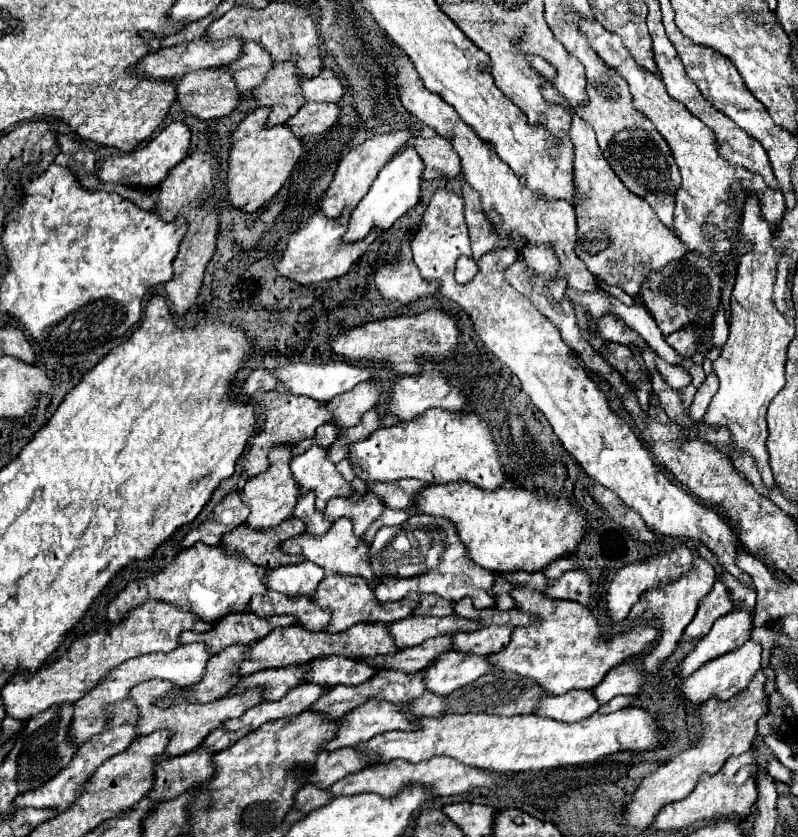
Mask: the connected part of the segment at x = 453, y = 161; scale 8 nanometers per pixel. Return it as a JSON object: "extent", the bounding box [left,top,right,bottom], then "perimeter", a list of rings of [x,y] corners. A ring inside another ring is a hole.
{"extent":[407,136,461,180],"perimeter":[[[443,136],[433,138],[411,138],[407,142],[409,146],[415,146],[421,160],[425,162],[425,180],[453,180],[461,174],[461,160],[459,154],[453,150],[451,140]]]}

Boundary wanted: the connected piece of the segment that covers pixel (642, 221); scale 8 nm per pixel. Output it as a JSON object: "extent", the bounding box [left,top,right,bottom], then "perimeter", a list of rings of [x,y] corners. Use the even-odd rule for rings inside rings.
{"extent":[569,116,687,298],"perimeter":[[[573,116],[569,138],[575,144],[573,176],[577,188],[575,210],[579,226],[577,254],[595,276],[601,276],[611,286],[623,288],[623,292],[635,298],[639,296],[643,280],[647,280],[655,268],[663,268],[663,264],[679,260],[679,256],[687,252],[687,246],[659,222],[657,214],[643,198],[623,186],[607,164],[601,148],[597,148],[593,128],[579,116]]]}

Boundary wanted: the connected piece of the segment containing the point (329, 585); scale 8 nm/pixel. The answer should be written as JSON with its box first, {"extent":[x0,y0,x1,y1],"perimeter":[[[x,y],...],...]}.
{"extent":[313,576,419,632],"perimeter":[[[325,576],[313,596],[313,600],[321,606],[321,608],[331,608],[333,610],[333,618],[327,626],[327,630],[337,630],[343,632],[347,628],[351,628],[357,622],[395,622],[401,618],[407,618],[413,614],[413,610],[417,608],[419,602],[419,594],[413,592],[411,596],[399,600],[399,602],[387,602],[387,604],[379,604],[379,600],[375,600],[375,592],[373,586],[367,584],[365,580],[359,580],[359,576]]]}

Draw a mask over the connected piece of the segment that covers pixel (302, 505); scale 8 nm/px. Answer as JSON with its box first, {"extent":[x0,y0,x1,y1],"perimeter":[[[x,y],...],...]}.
{"extent":[293,492,315,520],"perimeter":[[[303,492],[301,496],[299,496],[299,502],[297,502],[297,506],[295,506],[295,512],[293,512],[293,516],[295,518],[301,518],[301,520],[305,520],[309,514],[313,514],[315,512],[315,496],[311,496],[311,492]]]}

